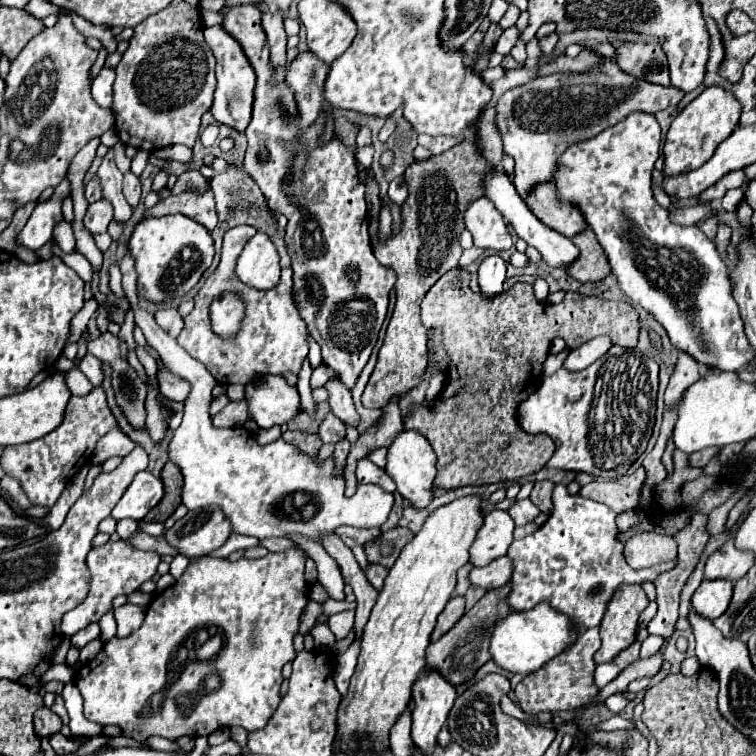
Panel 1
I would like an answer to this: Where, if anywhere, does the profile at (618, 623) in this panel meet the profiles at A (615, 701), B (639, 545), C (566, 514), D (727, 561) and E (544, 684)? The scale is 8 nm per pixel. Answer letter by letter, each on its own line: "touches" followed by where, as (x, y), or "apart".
A: apart
B: apart
C: touches (612, 595)
D: apart
E: touches (599, 644)

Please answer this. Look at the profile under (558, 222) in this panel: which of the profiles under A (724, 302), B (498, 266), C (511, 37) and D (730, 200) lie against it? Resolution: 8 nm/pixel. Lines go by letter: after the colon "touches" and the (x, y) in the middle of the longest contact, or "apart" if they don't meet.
A: touches (571, 202)
B: apart
C: apart
D: apart

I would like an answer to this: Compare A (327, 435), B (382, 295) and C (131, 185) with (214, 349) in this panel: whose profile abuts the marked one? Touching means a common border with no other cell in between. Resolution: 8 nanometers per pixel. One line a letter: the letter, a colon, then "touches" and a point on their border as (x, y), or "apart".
A: apart
B: touches (295, 304)
C: apart

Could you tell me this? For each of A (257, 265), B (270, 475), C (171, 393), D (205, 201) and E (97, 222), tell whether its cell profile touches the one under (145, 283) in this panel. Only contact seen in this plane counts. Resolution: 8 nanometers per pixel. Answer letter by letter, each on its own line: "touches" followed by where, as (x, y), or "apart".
A: apart
B: touches (135, 271)
C: apart
D: touches (183, 215)
E: apart

